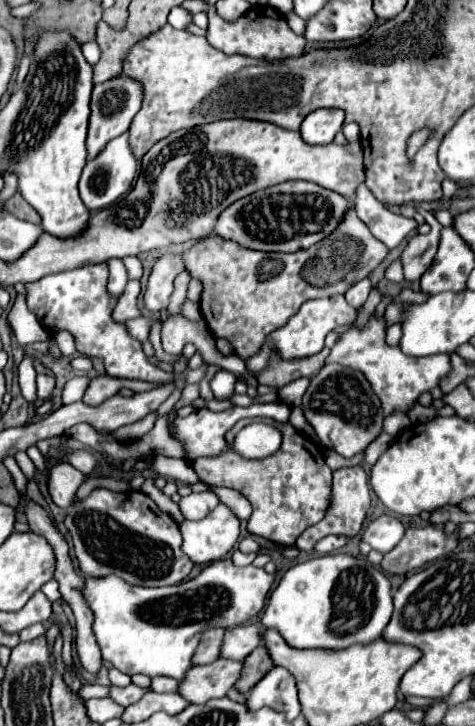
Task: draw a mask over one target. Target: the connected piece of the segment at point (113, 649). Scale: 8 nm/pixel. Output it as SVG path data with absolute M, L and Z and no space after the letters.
M223 558L207 564L195 578L175 586L143 588L143 586L131 586L119 576L107 576L107 578L85 578L83 594L95 614L93 630L95 636L99 638L99 646L103 648L105 662L113 664L117 670L129 676L141 672L147 676L171 676L175 680L181 680L183 674L191 668L191 658L199 644L201 632L205 632L211 626L211 612L213 612L213 624L249 622L263 610L273 580L275 574L267 574L263 568L255 568L251 564L239 568L231 562L231 558Z

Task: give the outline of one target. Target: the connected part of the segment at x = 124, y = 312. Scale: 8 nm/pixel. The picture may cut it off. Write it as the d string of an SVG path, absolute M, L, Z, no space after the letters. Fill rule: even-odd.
M137 280L127 282L125 292L119 298L119 304L115 308L113 318L119 320L119 322L127 322L131 318L139 318L141 316L141 310L137 306L137 296L139 296L139 282Z

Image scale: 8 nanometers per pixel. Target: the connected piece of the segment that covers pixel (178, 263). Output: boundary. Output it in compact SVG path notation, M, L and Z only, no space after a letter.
M165 254L163 258L157 260L153 266L153 272L147 282L147 292L145 292L145 308L151 312L157 312L161 308L169 306L169 296L173 292L173 278L185 270L183 260L179 254Z

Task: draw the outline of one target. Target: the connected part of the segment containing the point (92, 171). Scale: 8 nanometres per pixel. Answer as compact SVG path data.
M123 134L111 140L107 148L97 158L87 162L87 166L83 168L83 174L79 180L79 192L81 192L83 204L93 212L109 208L113 202L117 202L121 196L125 196L131 190L135 174L137 174L137 160L129 148L127 134Z

